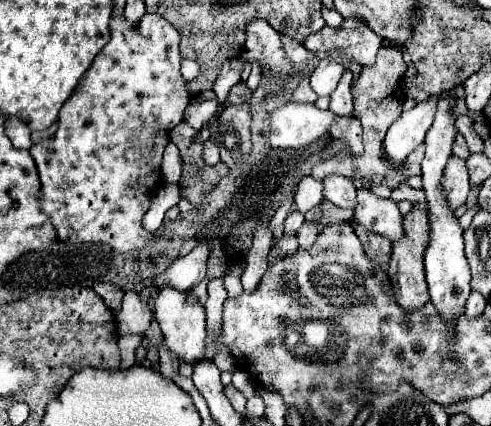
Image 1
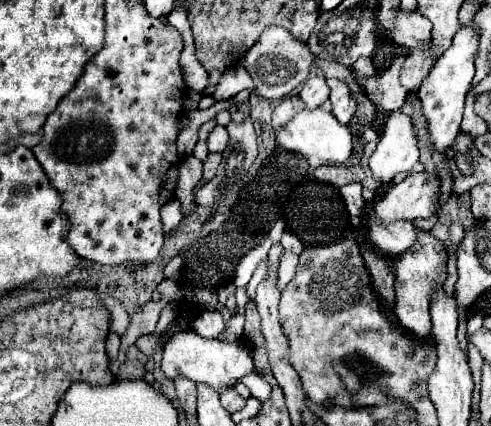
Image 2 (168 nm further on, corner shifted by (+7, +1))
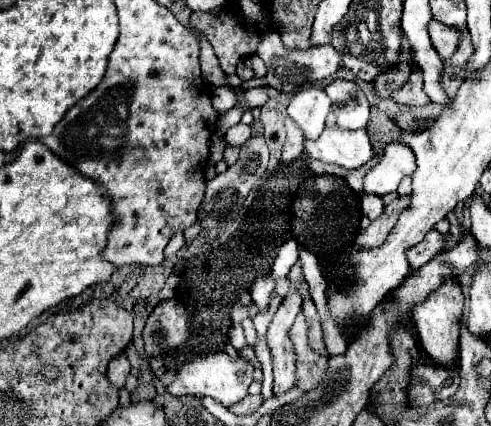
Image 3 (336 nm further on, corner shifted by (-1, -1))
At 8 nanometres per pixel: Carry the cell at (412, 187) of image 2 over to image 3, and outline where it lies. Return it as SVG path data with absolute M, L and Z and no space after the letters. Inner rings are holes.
M398 196L392 204L388 204L384 208L382 216L372 220L372 224L356 238L356 244L362 246L362 248L380 246L386 240L388 232L396 226L396 220L398 220L402 208L408 208L408 200L410 200L410 196Z

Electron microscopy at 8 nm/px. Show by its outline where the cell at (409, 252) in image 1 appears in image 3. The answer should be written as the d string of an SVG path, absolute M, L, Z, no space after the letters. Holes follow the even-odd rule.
M448 278L438 292L432 292L426 300L414 304L412 308L412 320L416 324L420 344L438 364L450 364L458 356L458 320L462 318L462 306L464 296L460 284L456 278Z

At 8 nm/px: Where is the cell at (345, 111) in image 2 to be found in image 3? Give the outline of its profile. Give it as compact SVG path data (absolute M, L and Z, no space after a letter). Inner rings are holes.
M336 78L326 86L326 94L332 100L334 112L338 116L336 124L346 130L360 130L368 124L370 116L370 104L364 96L364 92L348 80Z

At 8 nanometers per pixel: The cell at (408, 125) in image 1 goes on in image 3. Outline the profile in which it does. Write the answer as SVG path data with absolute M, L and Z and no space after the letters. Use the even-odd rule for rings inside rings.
M390 142L384 148L384 156L378 166L374 166L364 178L364 192L384 196L396 192L400 180L416 170L416 160L412 148L402 142Z

